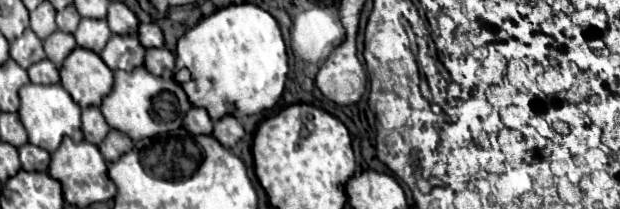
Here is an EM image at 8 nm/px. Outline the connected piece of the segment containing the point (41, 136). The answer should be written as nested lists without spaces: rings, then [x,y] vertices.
[[[28,83],[20,89],[20,121],[28,133],[28,141],[32,145],[38,145],[46,149],[48,153],[54,153],[62,141],[64,135],[72,137],[74,141],[82,139],[82,129],[80,129],[80,107],[78,103],[62,89],[62,85],[34,85]]]

